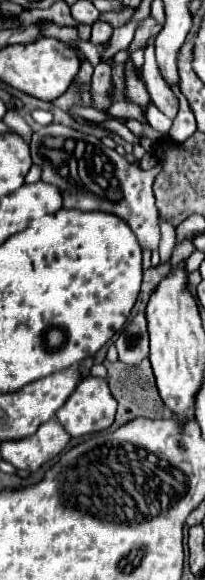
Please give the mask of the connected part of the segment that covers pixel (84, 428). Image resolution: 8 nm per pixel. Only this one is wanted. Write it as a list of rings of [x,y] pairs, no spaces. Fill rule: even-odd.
[[[85,377],[57,411],[57,419],[71,437],[83,437],[111,427],[115,411],[117,401],[113,399],[105,379]]]

